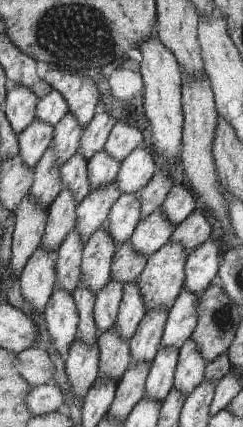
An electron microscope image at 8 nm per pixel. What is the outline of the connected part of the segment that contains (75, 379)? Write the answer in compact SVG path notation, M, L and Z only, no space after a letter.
M78 337L67 350L67 360L63 363L73 394L84 397L99 374L99 344L85 344Z

